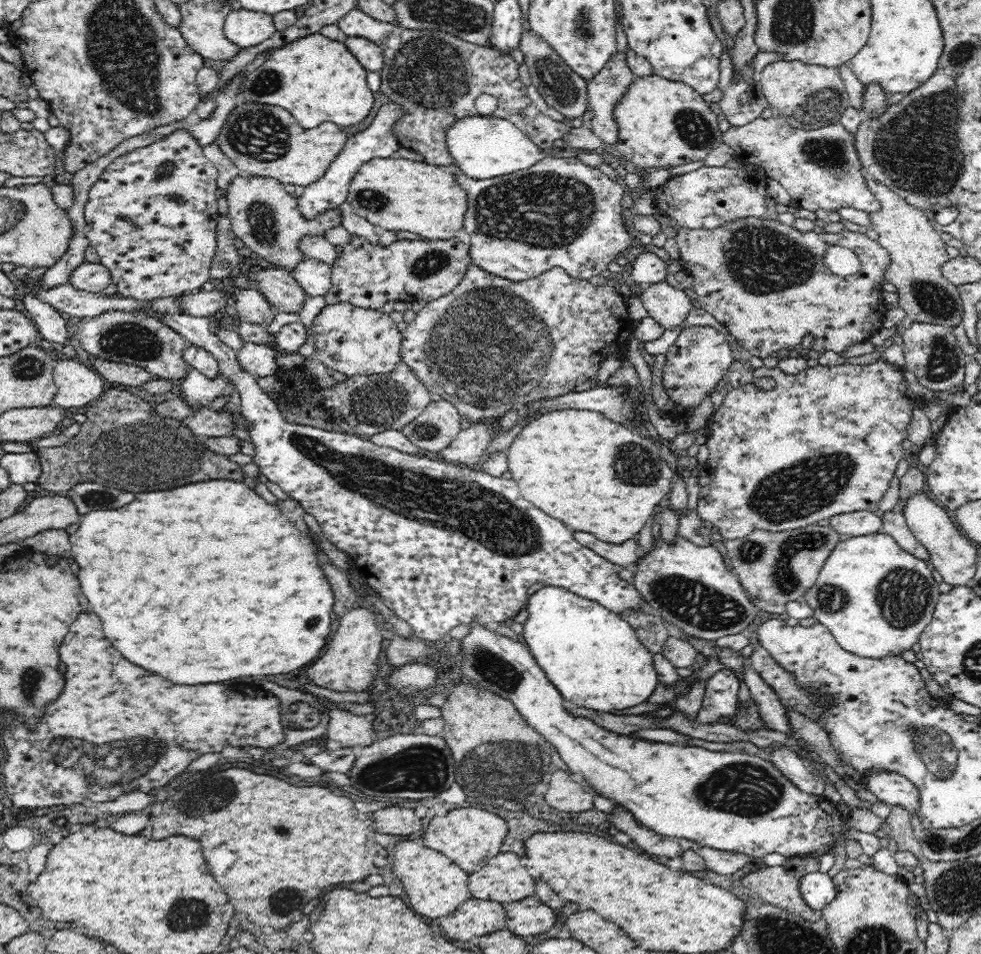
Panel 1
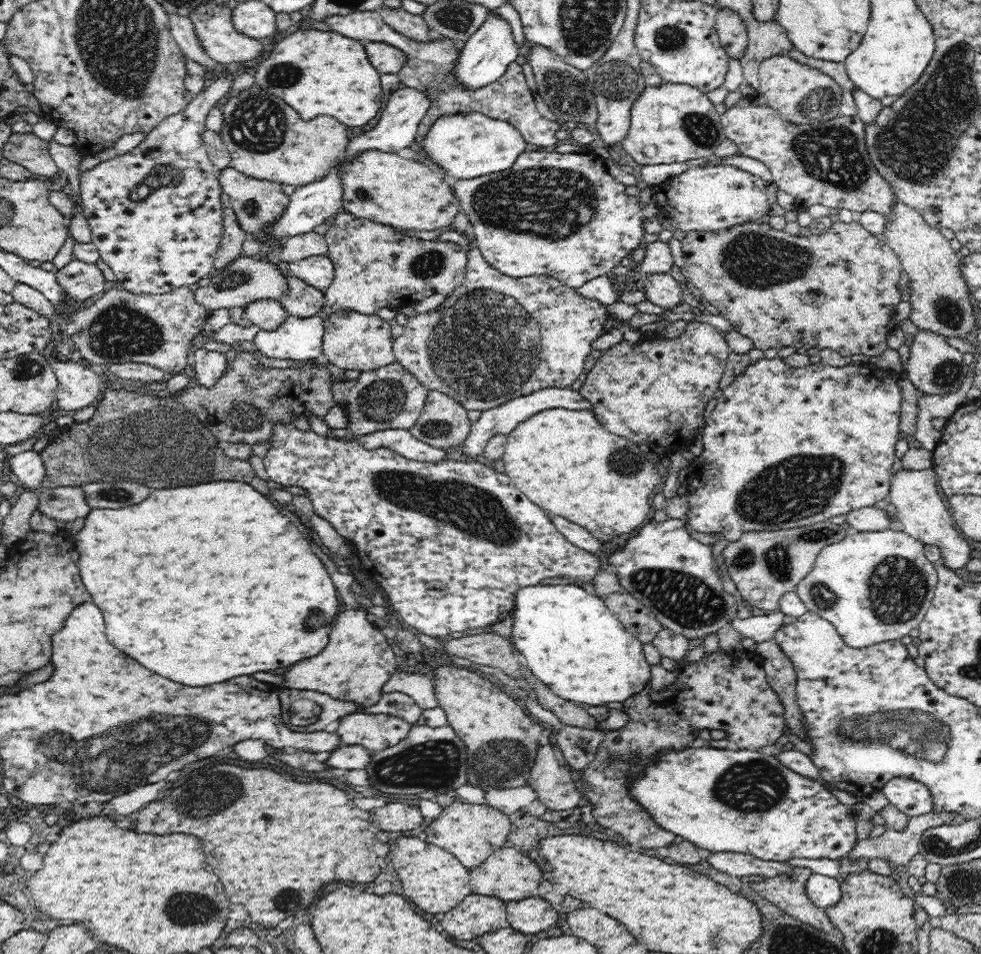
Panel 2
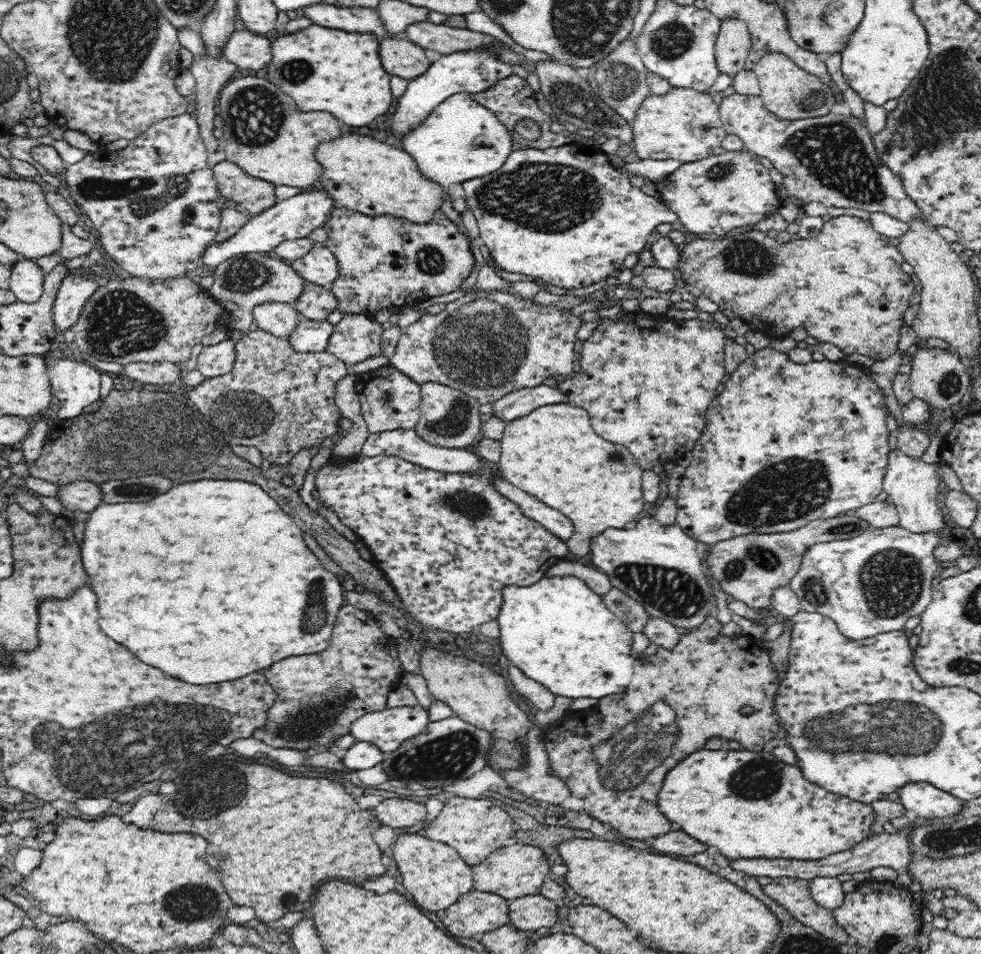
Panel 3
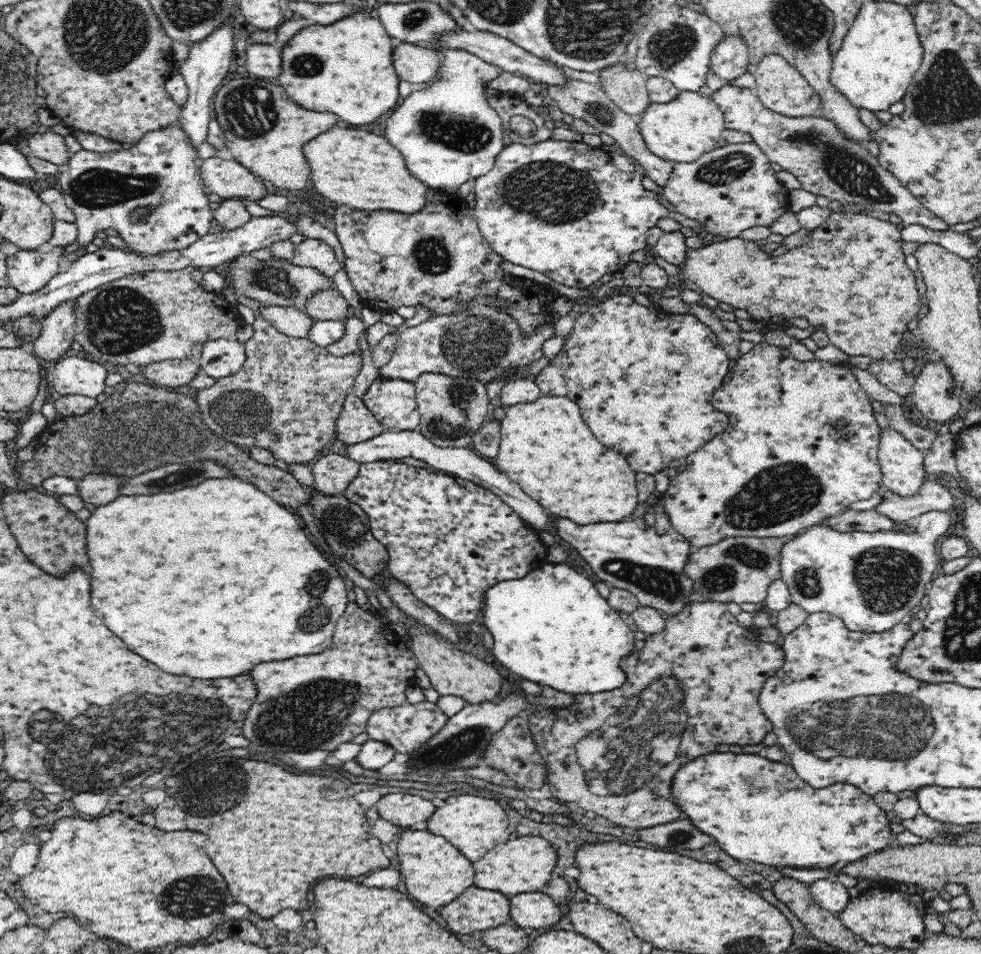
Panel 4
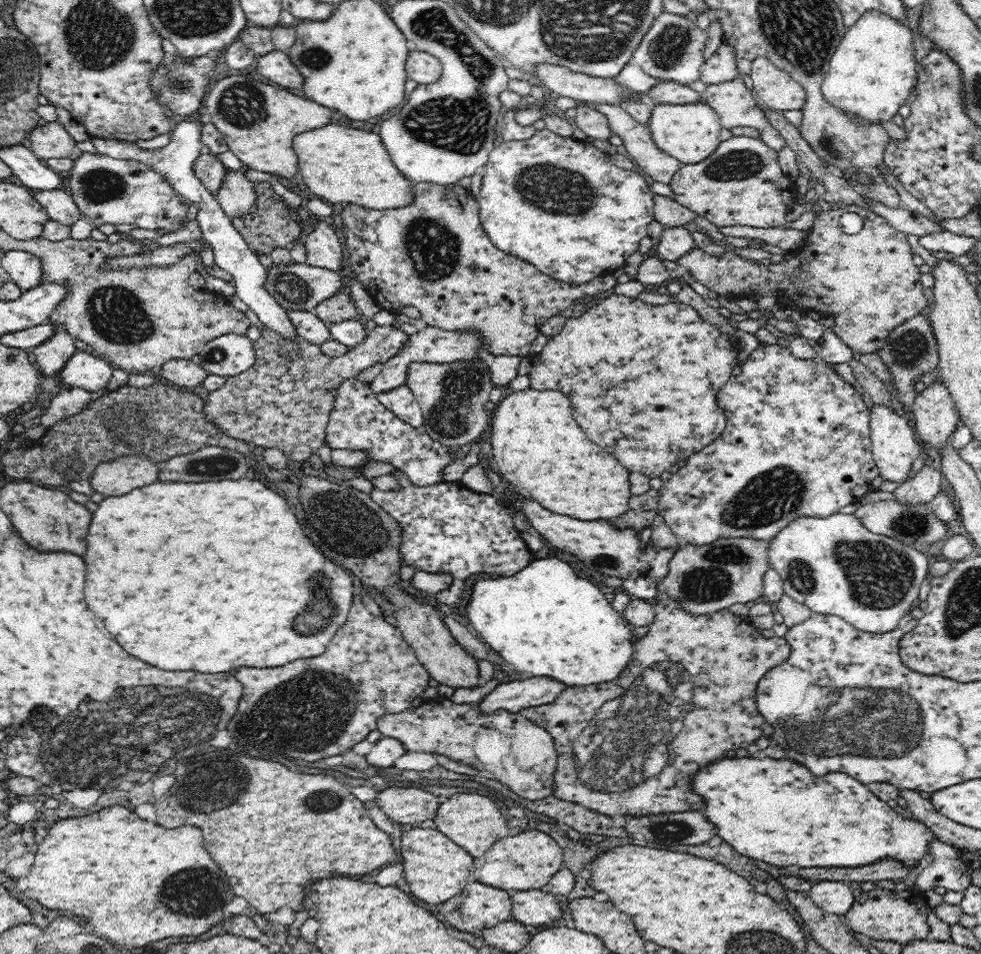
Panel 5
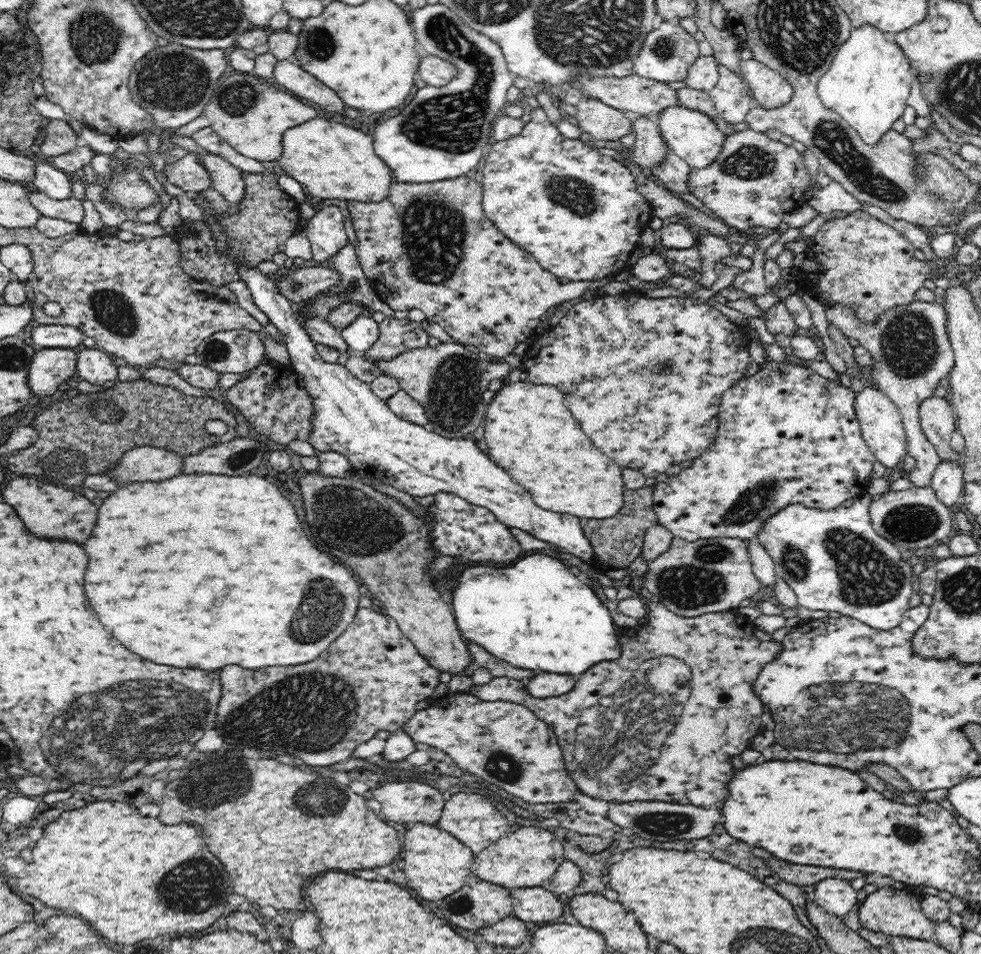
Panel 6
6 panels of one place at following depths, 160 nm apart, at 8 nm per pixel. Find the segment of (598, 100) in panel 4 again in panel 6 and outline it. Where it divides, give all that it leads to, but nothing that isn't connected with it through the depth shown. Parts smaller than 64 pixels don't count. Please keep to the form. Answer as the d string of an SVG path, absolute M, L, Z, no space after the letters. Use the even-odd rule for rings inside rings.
M670 152L660 164L648 168L656 180L669 191L688 192L688 174L691 167L682 158Z

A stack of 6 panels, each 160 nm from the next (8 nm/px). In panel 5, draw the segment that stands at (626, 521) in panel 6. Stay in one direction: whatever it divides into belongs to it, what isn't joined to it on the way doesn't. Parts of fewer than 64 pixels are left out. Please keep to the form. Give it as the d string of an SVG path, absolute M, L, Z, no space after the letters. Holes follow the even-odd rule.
M650 490L642 496L631 496L628 510L618 518L612 519L611 523L619 528L633 528L641 531L642 528L653 524L659 515L658 510L659 492Z

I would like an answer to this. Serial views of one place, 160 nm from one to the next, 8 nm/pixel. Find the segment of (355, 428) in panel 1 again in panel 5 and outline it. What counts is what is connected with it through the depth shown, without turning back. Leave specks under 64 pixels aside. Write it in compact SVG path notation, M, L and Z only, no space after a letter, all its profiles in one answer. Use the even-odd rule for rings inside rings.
M407 385L375 394L375 396L386 409L414 429L419 428L425 422L420 405Z

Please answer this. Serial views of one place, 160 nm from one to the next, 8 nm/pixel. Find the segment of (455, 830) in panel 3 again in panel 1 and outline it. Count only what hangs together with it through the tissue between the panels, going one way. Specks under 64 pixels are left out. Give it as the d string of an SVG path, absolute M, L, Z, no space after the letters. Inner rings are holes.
M476 807L458 808L451 809L446 816L433 817L424 832L421 844L444 854L444 857L448 857L470 876L480 871L490 858L501 854L500 847L507 832L506 822L496 814Z

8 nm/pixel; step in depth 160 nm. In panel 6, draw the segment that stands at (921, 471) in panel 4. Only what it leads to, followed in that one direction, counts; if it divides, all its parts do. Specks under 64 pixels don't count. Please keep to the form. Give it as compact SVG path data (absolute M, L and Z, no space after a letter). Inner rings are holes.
M874 385L862 390L856 398L855 411L862 427L862 435L870 447L875 460L886 469L898 469L898 464L908 456L906 432L898 407Z

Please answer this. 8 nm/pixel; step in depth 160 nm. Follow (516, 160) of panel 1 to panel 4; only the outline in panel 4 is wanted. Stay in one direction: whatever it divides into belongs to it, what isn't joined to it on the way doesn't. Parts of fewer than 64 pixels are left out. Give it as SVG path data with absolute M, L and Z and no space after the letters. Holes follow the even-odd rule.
M440 47L434 49L444 54L439 77L423 90L410 93L404 102L390 113L392 116L386 120L386 138L394 148L398 148L404 154L406 166L410 168L412 176L416 176L430 188L454 193L464 182L488 174L494 168L496 156L504 148L502 119L488 104L484 93L490 80L494 80L502 70L468 51L440 50Z

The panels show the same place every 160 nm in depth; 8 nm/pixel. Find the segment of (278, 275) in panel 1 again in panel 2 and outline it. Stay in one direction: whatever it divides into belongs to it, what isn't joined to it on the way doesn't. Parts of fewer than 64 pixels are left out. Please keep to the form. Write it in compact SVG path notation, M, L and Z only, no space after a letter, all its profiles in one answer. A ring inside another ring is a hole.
M287 271L284 279L288 283L288 290L277 300L287 314L300 318L316 316L316 313L324 307L323 291L306 284Z

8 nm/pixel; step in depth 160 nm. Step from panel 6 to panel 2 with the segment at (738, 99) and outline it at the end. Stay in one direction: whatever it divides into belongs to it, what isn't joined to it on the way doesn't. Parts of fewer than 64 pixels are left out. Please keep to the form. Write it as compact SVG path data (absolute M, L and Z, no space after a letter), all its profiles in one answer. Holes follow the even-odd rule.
M742 96L734 107L721 116L720 122L724 127L726 139L736 143L740 155L764 163L772 174L772 182L778 189L790 193L800 209L822 204L828 209L836 208L838 211L846 208L855 215L872 211L888 216L894 200L897 200L888 182L878 174L870 161L865 145L865 123L859 116L840 116L814 126L796 124L784 120L773 108L752 106L750 98Z

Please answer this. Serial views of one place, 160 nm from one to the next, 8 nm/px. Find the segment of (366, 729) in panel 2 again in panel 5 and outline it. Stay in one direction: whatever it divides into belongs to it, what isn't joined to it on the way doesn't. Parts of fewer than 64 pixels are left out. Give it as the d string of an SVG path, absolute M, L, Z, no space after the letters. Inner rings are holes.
M446 697L422 702L418 707L410 707L398 714L382 714L376 724L381 736L400 741L408 752L429 752L444 755L452 760L490 772L504 786L526 800L540 800L552 795L558 753L552 735L542 727L528 721L521 713L497 710L491 715L478 715L475 704L456 704Z

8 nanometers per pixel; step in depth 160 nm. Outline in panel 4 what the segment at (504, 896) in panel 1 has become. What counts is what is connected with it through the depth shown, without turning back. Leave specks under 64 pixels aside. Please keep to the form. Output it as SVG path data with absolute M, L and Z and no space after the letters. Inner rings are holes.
M512 836L474 864L474 870L476 870L474 886L500 891L507 897L523 892L536 892L550 880L556 866L557 853L544 838L540 836L514 838Z

